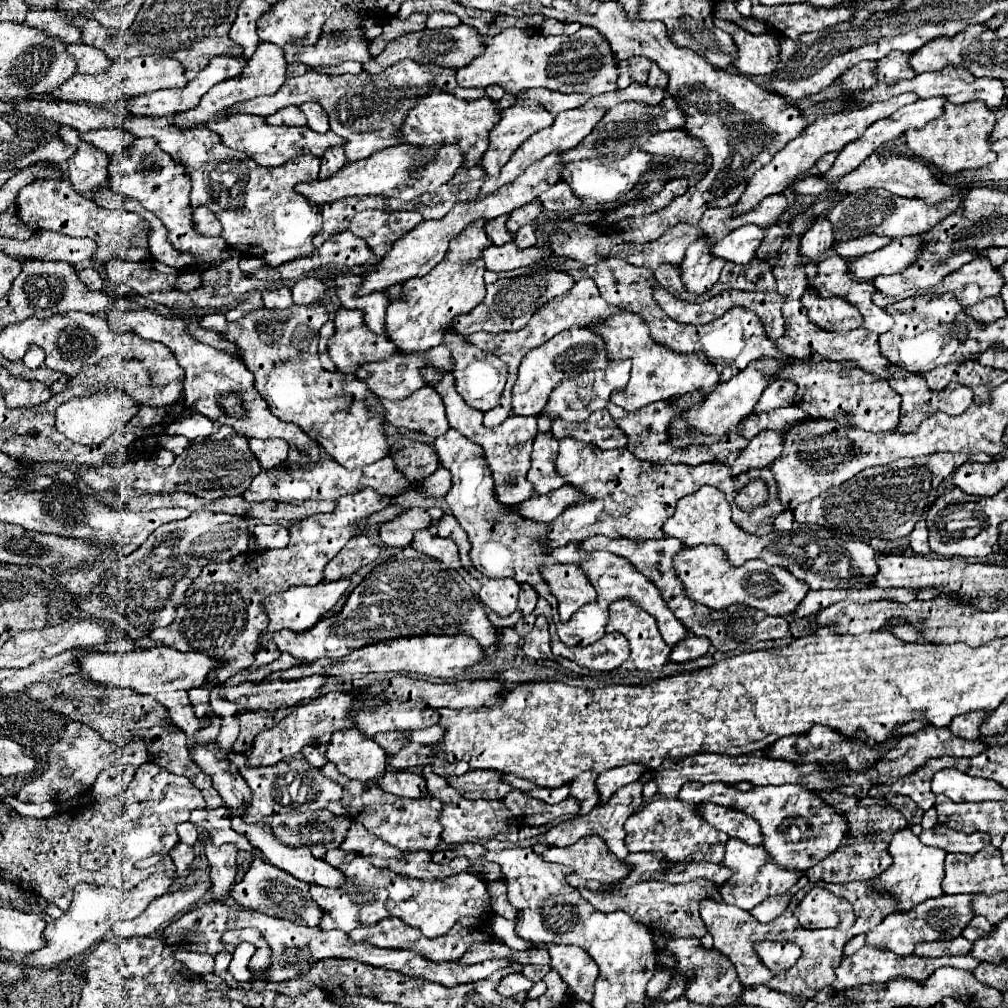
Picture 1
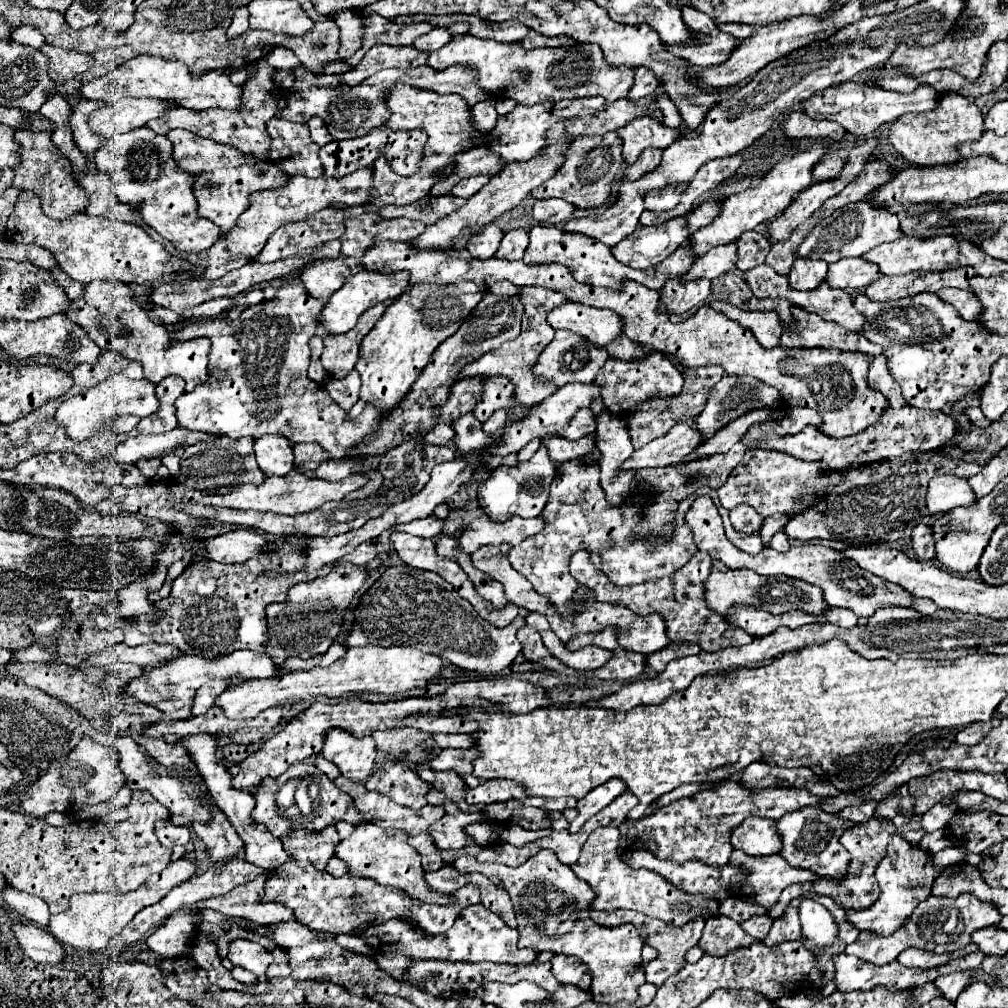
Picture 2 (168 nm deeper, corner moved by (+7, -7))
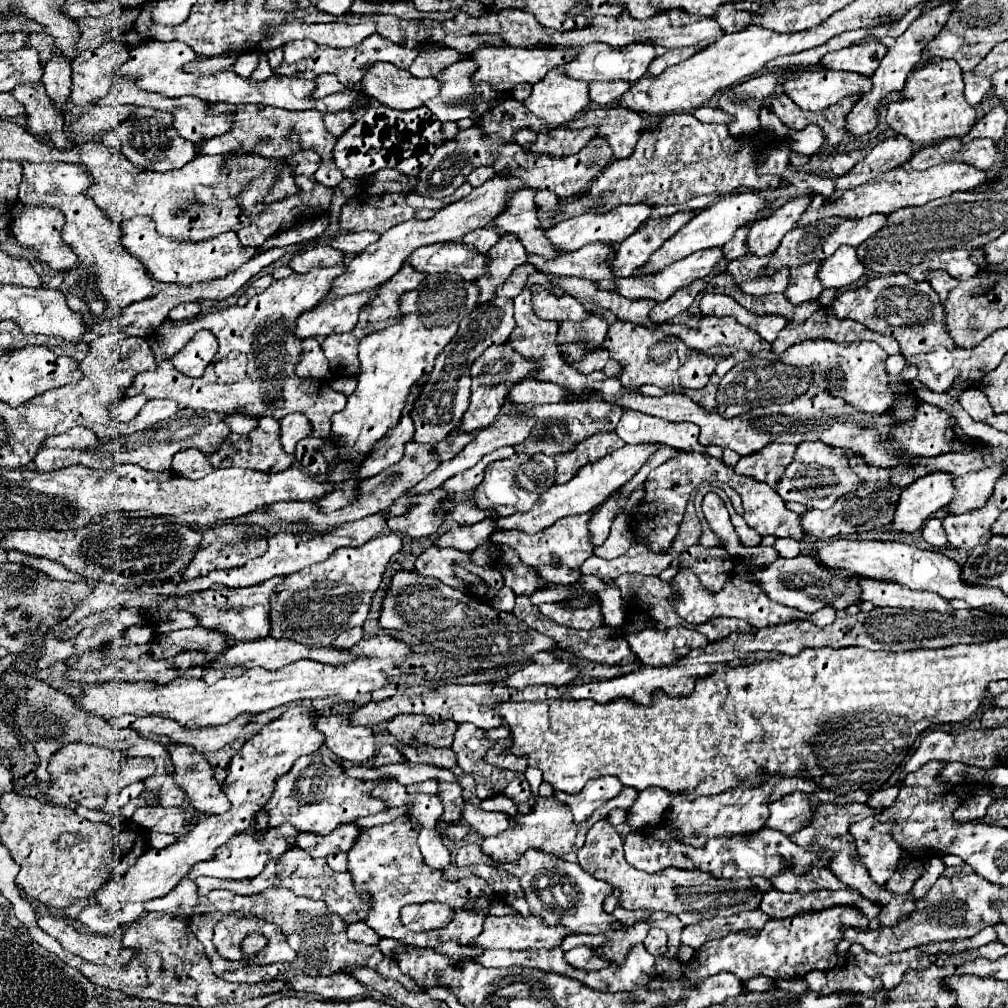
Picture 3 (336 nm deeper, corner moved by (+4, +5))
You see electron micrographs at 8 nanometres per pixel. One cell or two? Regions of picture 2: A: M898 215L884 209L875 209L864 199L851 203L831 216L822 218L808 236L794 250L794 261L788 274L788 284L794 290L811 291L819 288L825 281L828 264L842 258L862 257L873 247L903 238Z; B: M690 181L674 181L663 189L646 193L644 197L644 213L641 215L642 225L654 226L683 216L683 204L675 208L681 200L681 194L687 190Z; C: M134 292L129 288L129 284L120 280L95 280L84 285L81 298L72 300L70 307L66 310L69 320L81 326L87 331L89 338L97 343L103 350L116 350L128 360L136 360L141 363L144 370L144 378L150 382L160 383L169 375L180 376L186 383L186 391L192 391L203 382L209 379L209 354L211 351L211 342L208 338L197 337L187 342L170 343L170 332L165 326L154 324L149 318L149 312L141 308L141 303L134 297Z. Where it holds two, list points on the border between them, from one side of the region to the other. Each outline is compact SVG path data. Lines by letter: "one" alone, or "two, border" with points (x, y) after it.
A: two, border (795, 258), (797, 256), (820, 258), (827, 264)
B: two, border (675, 208), (660, 212), (644, 211)
C: one

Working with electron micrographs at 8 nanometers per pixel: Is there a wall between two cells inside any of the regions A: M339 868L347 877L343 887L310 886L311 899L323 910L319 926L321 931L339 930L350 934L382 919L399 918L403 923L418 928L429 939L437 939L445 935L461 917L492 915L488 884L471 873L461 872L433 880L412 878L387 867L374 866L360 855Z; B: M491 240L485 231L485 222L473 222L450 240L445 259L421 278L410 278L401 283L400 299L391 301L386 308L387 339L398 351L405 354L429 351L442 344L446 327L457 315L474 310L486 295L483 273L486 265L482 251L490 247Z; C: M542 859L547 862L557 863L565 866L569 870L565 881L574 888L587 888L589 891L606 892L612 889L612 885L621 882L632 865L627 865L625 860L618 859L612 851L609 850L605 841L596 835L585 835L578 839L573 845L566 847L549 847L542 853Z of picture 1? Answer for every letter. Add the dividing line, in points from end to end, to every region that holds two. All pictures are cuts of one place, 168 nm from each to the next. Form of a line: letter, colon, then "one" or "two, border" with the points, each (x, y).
A: one
B: one
C: one

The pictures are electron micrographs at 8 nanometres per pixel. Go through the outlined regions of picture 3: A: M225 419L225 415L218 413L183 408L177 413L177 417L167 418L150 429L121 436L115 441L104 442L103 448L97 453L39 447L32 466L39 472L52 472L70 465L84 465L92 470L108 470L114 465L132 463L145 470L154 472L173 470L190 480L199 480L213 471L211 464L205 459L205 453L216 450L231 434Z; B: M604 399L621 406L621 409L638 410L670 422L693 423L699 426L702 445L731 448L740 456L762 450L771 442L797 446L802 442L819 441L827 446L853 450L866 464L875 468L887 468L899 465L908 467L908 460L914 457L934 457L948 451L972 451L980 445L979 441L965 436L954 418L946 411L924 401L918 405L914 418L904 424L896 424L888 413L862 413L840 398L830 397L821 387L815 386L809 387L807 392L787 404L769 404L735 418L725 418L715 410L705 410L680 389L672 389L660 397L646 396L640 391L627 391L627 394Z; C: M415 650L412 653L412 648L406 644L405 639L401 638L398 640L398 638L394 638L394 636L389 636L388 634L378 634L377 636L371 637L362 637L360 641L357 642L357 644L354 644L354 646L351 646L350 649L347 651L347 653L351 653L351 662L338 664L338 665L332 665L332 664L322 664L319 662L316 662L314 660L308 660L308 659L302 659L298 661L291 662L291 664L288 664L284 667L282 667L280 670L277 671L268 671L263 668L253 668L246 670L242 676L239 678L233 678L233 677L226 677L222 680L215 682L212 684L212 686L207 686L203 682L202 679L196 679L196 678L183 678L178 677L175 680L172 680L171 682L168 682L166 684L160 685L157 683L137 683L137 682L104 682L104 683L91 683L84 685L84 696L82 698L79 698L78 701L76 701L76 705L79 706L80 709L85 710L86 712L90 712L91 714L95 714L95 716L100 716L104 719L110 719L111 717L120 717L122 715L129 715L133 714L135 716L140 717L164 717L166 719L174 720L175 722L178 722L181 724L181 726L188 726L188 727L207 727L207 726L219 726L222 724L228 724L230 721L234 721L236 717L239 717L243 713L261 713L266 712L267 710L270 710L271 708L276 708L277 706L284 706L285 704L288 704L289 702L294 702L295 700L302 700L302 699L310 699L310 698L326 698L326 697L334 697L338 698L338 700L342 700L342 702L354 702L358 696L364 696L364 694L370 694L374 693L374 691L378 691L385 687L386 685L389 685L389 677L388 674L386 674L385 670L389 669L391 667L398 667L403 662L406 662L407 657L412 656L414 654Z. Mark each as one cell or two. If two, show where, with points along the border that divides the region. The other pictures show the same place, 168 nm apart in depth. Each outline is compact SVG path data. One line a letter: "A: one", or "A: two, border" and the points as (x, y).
A: two, border (204, 453), (195, 447), (182, 449), (171, 459), (171, 469)
B: one
C: one

